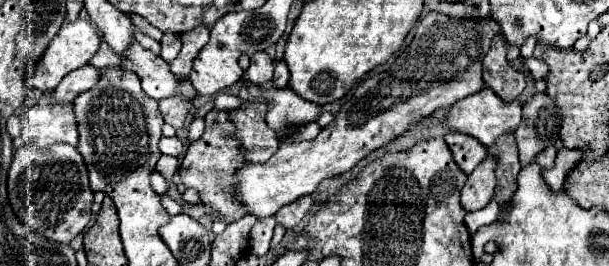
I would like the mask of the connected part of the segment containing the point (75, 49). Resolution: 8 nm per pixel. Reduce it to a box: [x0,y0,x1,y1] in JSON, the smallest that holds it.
[29,19,103,91]

